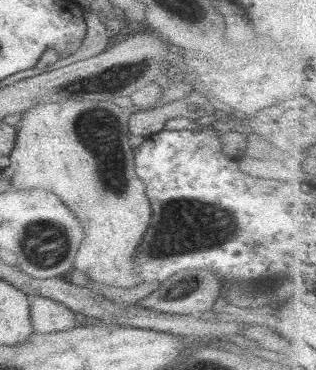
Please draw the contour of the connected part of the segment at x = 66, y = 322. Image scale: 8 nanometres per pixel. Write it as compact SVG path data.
M31 296L30 318L34 331L41 334L69 331L79 325L69 308L41 296Z

